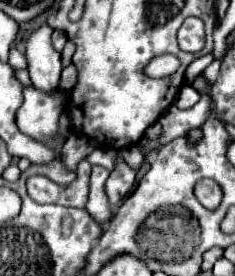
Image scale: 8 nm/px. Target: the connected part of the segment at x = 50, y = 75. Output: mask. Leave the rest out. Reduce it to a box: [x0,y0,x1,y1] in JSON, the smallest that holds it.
[26,25,60,93]

